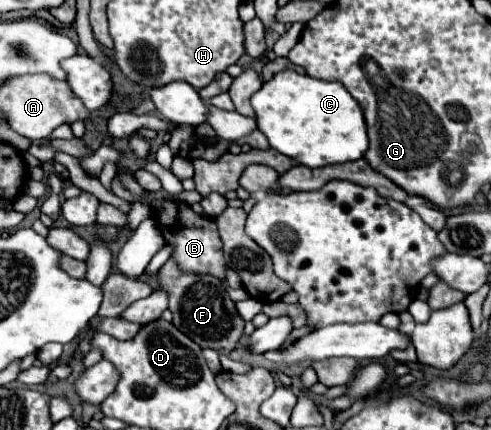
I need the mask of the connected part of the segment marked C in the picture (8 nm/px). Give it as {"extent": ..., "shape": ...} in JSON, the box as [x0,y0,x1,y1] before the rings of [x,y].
{"extent":[251,69,367,167],"shape":[[[285,69],[283,73],[277,73],[273,79],[263,83],[263,87],[251,97],[251,105],[257,117],[257,127],[267,137],[269,145],[275,151],[291,157],[295,163],[307,167],[323,167],[361,159],[367,151],[367,129],[361,107],[339,81],[329,83],[323,79],[301,75],[293,69]]]}

